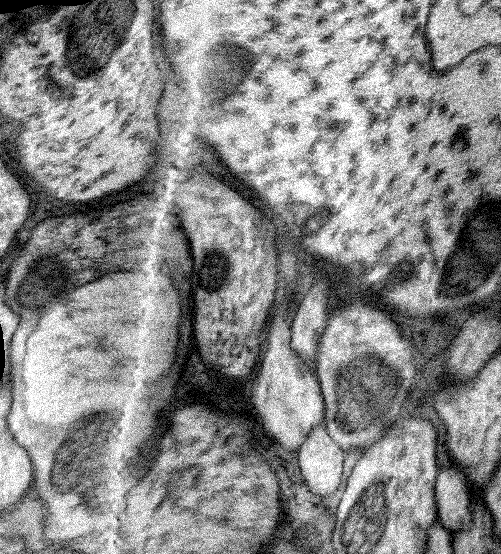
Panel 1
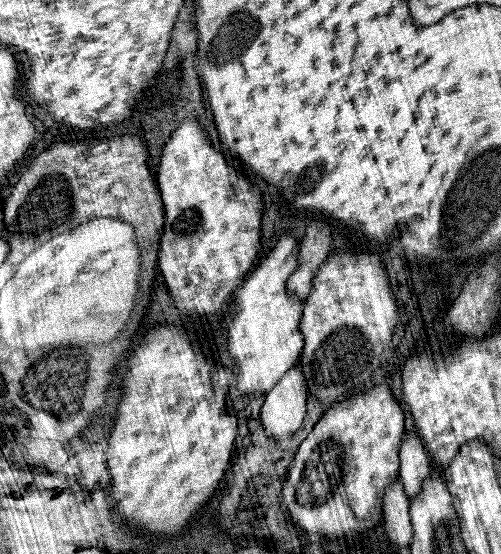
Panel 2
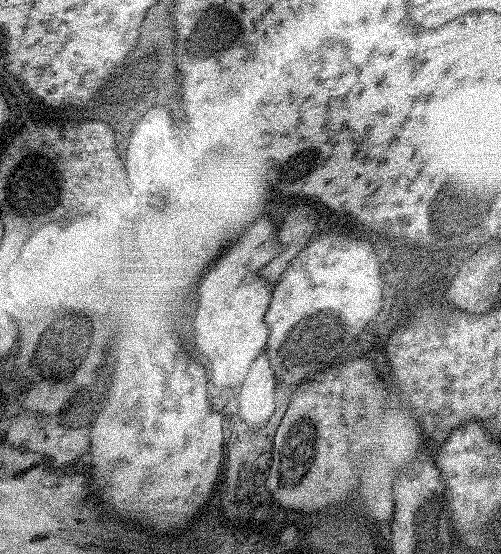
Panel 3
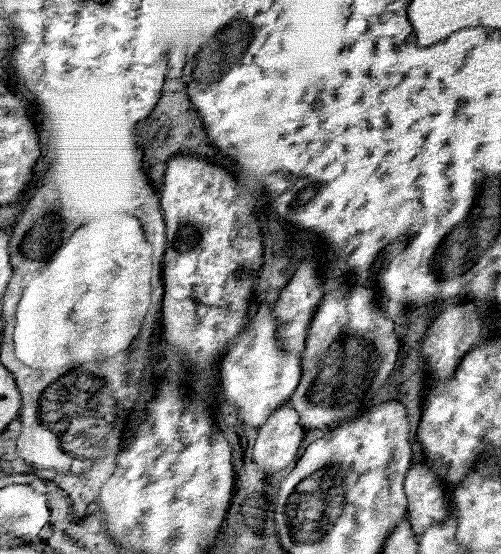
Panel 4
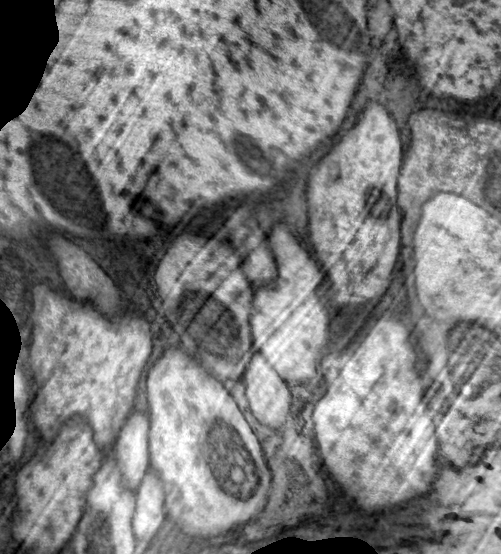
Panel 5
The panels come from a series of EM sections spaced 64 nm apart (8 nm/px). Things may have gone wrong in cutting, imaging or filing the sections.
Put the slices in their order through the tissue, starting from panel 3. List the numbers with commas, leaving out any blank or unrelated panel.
3, 2, 5, 1, 4

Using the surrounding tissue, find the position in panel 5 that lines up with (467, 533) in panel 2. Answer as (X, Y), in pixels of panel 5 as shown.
(75, 514)

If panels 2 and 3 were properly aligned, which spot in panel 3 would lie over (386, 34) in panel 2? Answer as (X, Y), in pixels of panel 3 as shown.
(381, 39)

